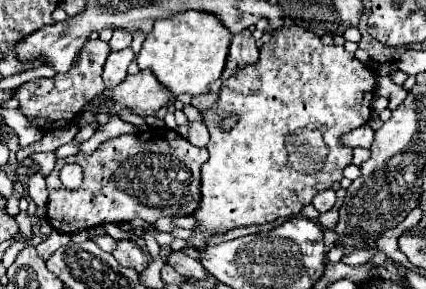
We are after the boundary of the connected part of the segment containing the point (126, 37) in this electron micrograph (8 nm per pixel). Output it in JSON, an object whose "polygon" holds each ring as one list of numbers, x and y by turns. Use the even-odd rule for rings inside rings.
{"polygon":[[113,30,113,38,109,40,111,50,123,50,131,46,131,34,127,34,125,30]]}

